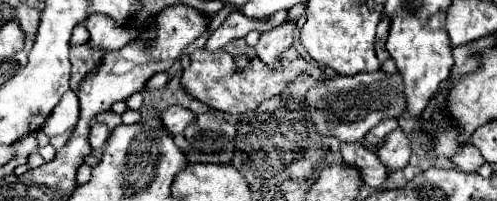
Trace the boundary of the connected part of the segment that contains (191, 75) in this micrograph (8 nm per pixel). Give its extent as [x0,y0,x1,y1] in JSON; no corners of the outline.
[182,47,324,113]

